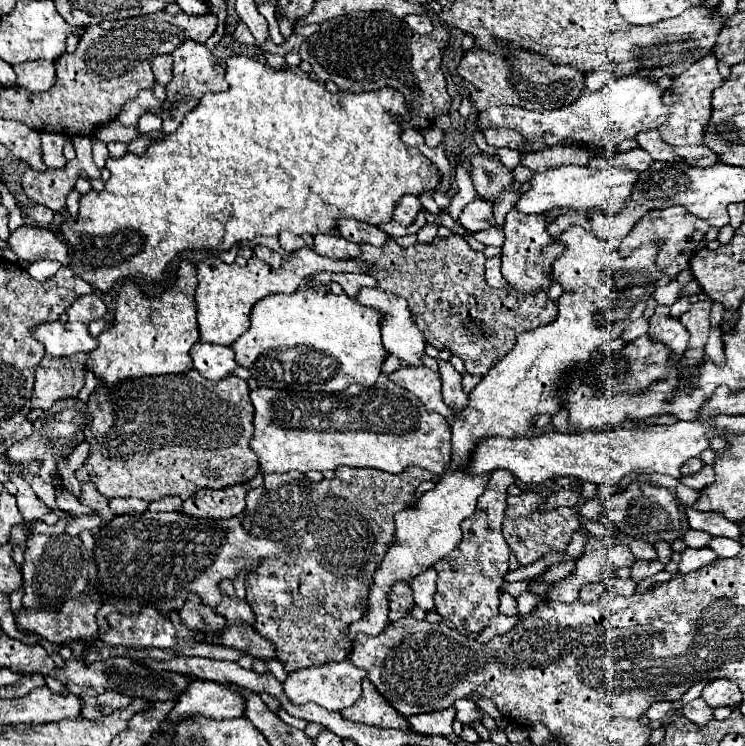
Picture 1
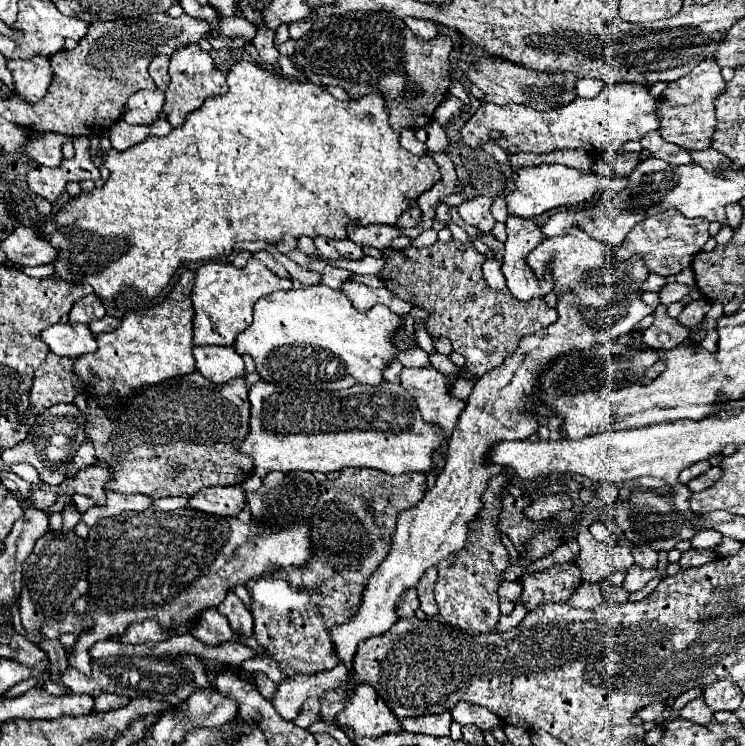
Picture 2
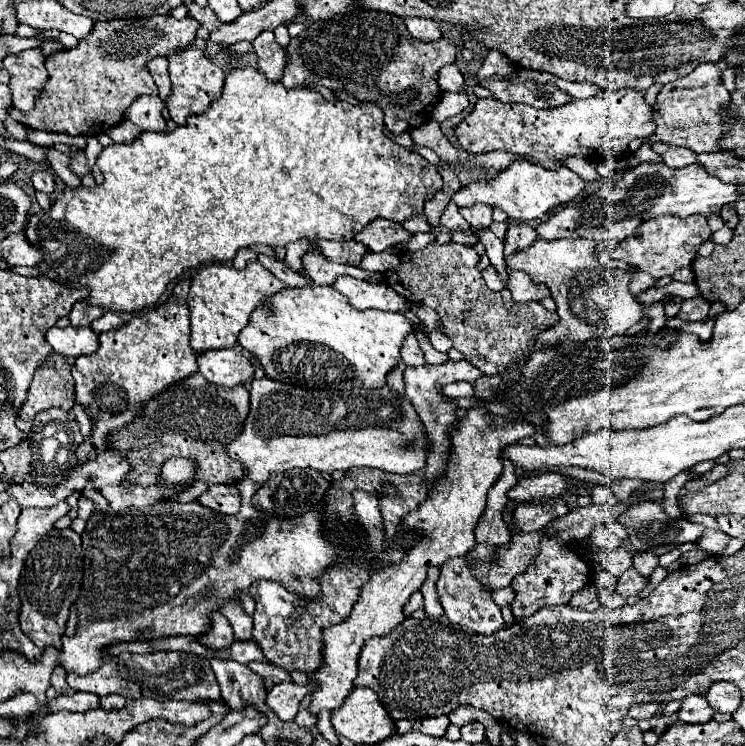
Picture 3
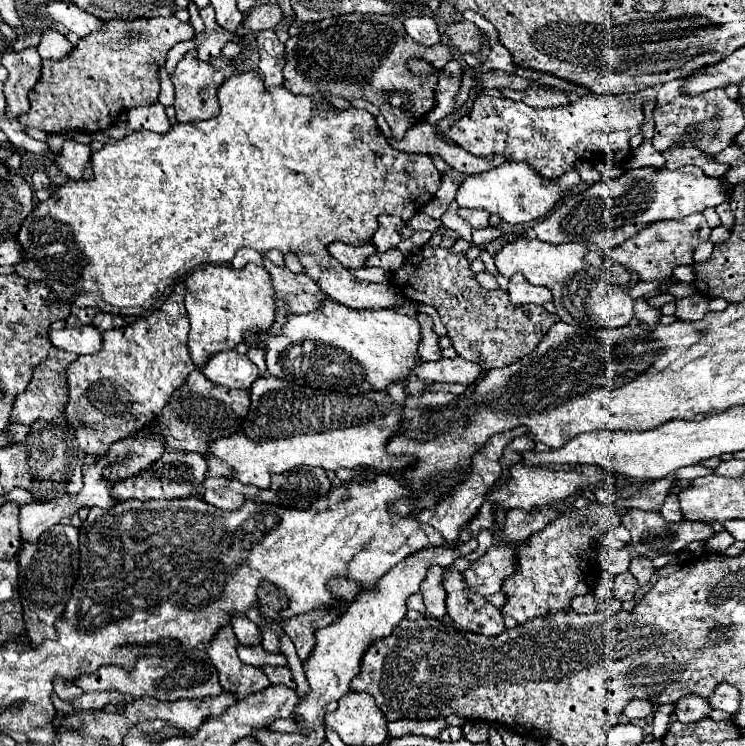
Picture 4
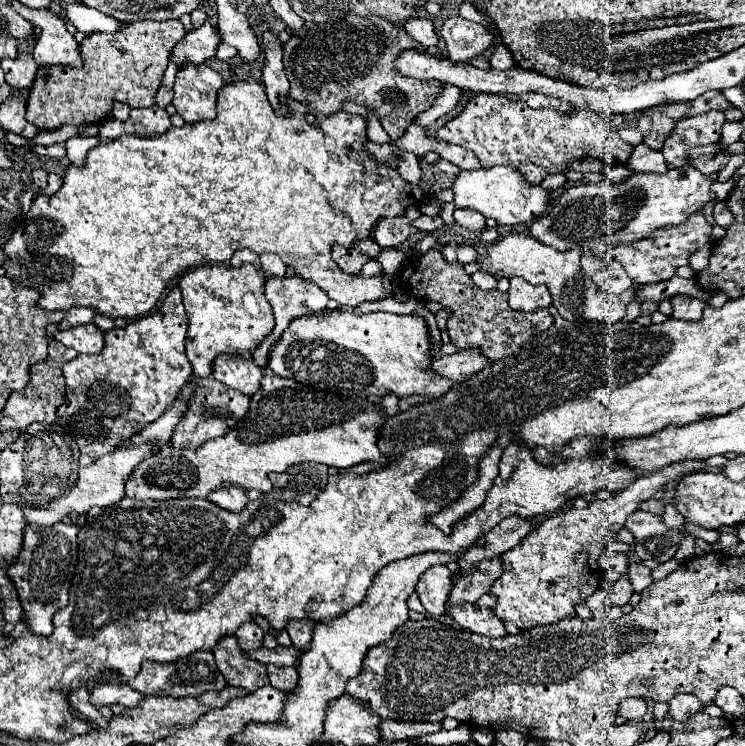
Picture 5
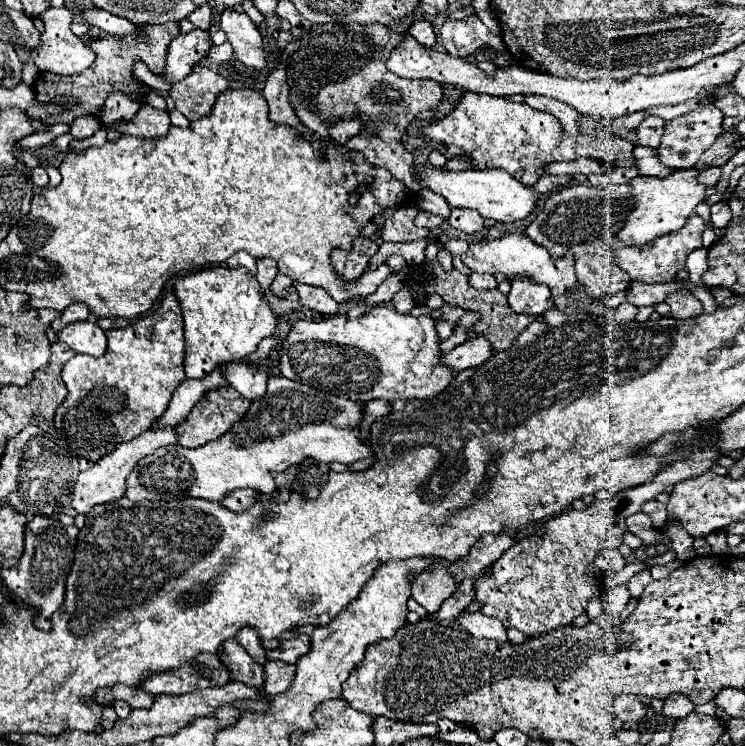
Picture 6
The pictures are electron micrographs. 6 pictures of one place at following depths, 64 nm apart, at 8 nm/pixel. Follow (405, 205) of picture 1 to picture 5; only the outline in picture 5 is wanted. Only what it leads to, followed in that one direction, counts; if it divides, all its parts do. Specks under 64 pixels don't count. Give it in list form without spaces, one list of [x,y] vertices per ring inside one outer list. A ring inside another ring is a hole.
[[[420,214],[420,218],[416,218],[412,222],[412,226],[416,226],[418,230],[422,232],[434,232],[436,228],[440,228],[444,224],[444,220],[440,216],[426,216],[426,214]]]

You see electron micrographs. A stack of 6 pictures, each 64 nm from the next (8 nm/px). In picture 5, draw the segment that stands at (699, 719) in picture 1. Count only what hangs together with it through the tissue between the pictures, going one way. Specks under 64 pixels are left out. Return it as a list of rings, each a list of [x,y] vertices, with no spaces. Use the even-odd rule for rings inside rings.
[[[678,694],[668,702],[668,708],[670,708],[668,714],[672,716],[672,720],[684,722],[684,720],[688,720],[688,716],[702,710],[702,702],[696,700],[696,696],[692,696],[692,694]]]

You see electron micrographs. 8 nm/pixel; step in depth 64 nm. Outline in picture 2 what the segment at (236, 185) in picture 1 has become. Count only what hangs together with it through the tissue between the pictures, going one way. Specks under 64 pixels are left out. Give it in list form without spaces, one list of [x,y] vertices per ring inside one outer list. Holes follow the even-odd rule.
[[[238,62],[228,72],[228,92],[222,96],[212,96],[204,102],[202,108],[186,116],[184,126],[174,128],[168,136],[148,136],[144,142],[134,144],[128,150],[114,150],[110,148],[108,154],[102,156],[102,164],[110,170],[110,178],[102,188],[94,188],[90,192],[82,190],[76,198],[68,198],[60,210],[54,216],[44,218],[36,226],[36,232],[40,238],[48,240],[52,248],[56,248],[58,256],[52,262],[54,276],[60,280],[66,280],[70,284],[90,284],[94,288],[94,294],[104,302],[118,300],[124,292],[132,292],[144,300],[156,298],[172,280],[172,276],[178,272],[178,268],[184,264],[194,262],[226,262],[228,256],[234,250],[236,242],[252,242],[252,240],[264,240],[280,244],[284,240],[284,234],[290,234],[292,238],[298,238],[302,234],[314,238],[314,236],[326,236],[326,238],[348,238],[348,226],[368,226],[374,222],[382,224],[396,224],[396,220],[402,216],[404,210],[410,208],[412,200],[418,200],[424,192],[428,192],[436,182],[440,182],[438,166],[428,156],[414,156],[408,150],[404,150],[398,144],[398,136],[388,126],[388,112],[382,108],[382,98],[376,94],[368,94],[360,100],[340,102],[334,96],[330,96],[324,88],[312,84],[312,82],[300,82],[290,80],[286,76],[274,74],[262,66],[250,64],[250,62]]]

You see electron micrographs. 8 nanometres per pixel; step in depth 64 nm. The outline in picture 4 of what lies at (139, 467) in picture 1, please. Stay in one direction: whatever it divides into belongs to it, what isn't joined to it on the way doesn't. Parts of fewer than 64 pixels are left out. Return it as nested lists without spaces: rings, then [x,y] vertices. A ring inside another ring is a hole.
[[[192,372],[182,388],[172,394],[172,400],[160,414],[158,430],[164,434],[166,450],[174,452],[200,452],[204,454],[210,440],[230,436],[240,428],[240,422],[248,414],[250,398],[244,390],[226,390],[220,384],[210,382],[202,372]],[[212,458],[212,460],[208,460],[208,464],[210,464],[210,472],[208,472],[208,476],[214,476],[214,478],[220,478],[220,476],[230,478],[230,476],[232,476],[232,472],[228,472],[228,466],[220,464],[220,460]]]

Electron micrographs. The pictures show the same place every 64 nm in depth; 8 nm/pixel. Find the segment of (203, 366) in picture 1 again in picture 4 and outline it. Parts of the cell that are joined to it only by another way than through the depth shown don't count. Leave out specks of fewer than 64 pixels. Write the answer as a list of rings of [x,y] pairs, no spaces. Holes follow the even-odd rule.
[[[236,350],[220,352],[208,360],[204,374],[226,388],[240,388],[250,392],[252,382],[260,376],[258,368],[248,360],[248,356],[240,356]]]

